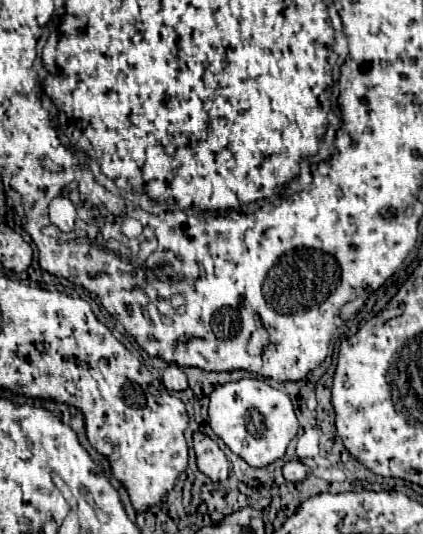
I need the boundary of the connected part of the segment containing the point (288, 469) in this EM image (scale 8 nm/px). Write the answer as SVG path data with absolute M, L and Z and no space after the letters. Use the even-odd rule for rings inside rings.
M287 461L283 467L283 477L287 477L287 481L301 481L305 479L307 469L301 461Z

